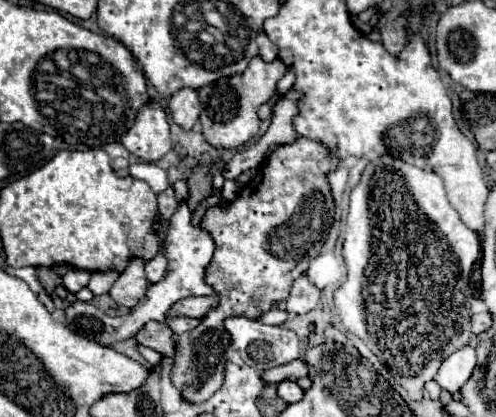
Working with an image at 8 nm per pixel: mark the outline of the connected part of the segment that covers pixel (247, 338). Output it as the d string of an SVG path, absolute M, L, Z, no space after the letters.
M245 315L227 317L223 321L223 325L231 335L231 347L241 355L241 359L247 365L251 365L259 371L267 371L267 369L273 369L273 367L299 359L299 337L285 327L271 327L271 325L261 323L259 319L249 319Z

